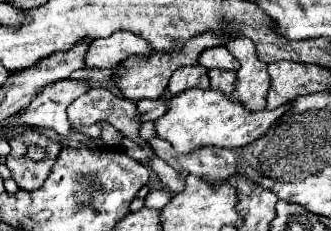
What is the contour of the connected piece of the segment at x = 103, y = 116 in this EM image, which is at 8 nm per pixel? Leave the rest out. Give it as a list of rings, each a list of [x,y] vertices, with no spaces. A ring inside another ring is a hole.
[[[93,88],[67,108],[69,124],[73,130],[87,128],[97,122],[109,122],[123,134],[123,138],[145,146],[147,142],[139,134],[141,122],[137,120],[137,114],[139,112],[133,100],[115,96],[107,88]]]

